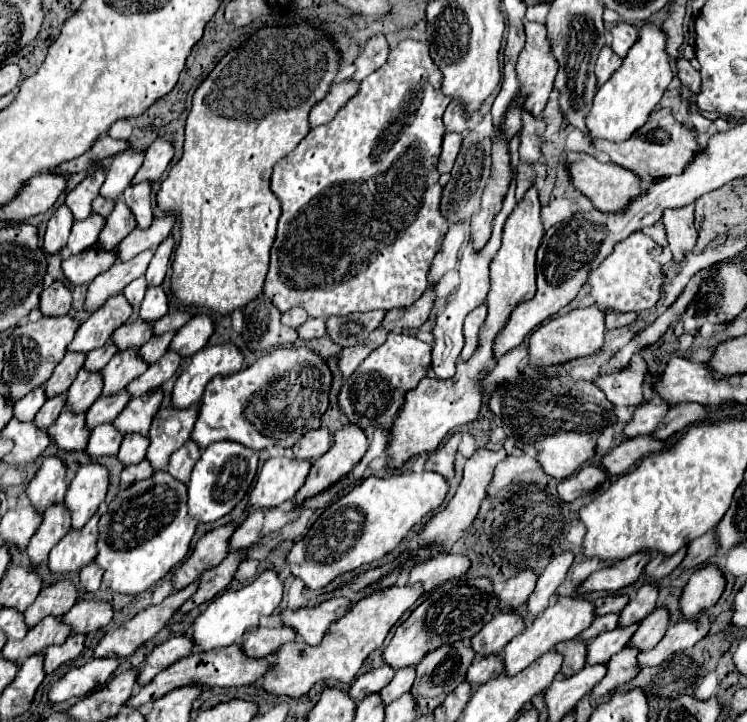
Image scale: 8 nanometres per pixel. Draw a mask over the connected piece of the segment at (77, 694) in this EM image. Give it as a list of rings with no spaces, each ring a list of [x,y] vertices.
[[[119,656],[93,658],[81,668],[67,672],[51,690],[49,702],[65,702],[71,698],[83,698],[93,692],[97,686],[103,686],[119,666]]]

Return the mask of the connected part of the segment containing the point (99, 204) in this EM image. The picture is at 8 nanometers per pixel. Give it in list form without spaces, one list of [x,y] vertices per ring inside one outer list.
[[[97,196],[97,200],[93,202],[93,212],[99,214],[99,216],[103,216],[103,218],[107,218],[107,214],[111,210],[113,210],[113,202],[107,200],[107,198],[103,198],[103,196]]]

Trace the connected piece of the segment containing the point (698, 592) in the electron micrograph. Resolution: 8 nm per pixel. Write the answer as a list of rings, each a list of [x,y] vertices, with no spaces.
[[[705,566],[691,574],[679,606],[685,618],[697,618],[707,608],[715,606],[725,590],[725,578],[717,566]]]

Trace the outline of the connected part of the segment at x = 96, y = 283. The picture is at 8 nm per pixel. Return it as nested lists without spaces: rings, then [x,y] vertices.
[[[145,250],[141,254],[137,254],[133,260],[129,262],[115,262],[105,274],[99,274],[87,288],[87,296],[85,296],[85,310],[89,314],[93,314],[95,310],[99,310],[105,300],[113,294],[119,294],[129,282],[133,282],[135,278],[143,276],[149,260],[153,258],[155,250]]]

